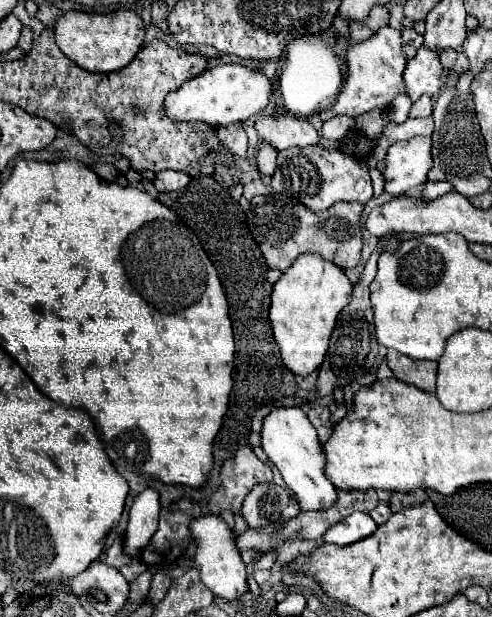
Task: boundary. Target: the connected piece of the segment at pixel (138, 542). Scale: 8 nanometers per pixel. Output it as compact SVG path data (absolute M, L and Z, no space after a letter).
M145 488L133 502L129 512L129 524L125 530L123 550L125 554L137 558L141 550L149 544L157 530L159 518L159 494L153 488Z

